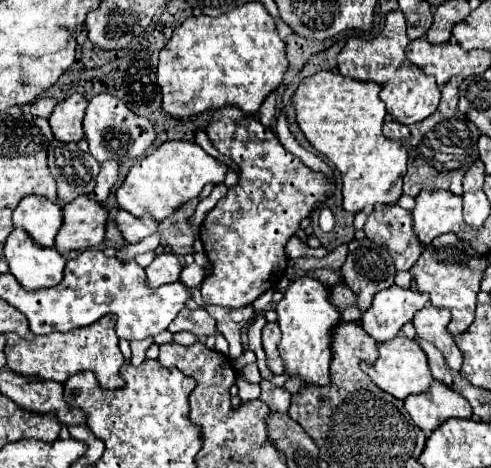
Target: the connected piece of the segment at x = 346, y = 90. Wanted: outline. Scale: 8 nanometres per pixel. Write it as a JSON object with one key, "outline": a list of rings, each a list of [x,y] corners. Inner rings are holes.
{"outline":[[[318,71],[316,75],[304,79],[294,95],[296,121],[310,141],[310,145],[326,155],[342,175],[342,207],[350,213],[360,213],[362,209],[376,205],[394,205],[402,197],[402,177],[406,171],[406,147],[382,135],[382,125],[386,117],[384,101],[378,97],[380,83],[376,81],[360,81],[352,77],[344,77],[336,71]]]}

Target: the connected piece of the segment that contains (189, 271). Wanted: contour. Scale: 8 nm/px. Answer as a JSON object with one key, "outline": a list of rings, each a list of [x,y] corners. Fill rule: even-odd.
{"outline":[[[192,263],[192,265],[186,265],[186,267],[182,269],[180,281],[182,281],[186,287],[200,287],[200,283],[204,281],[204,277],[206,277],[204,269],[198,267],[196,263]]]}

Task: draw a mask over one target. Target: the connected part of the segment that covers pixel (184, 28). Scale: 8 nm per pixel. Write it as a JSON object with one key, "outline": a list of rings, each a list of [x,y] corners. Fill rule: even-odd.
{"outline":[[[254,1],[220,17],[188,17],[160,51],[162,109],[180,121],[220,107],[238,107],[246,115],[256,115],[264,99],[280,87],[288,69],[284,47],[276,21]]]}

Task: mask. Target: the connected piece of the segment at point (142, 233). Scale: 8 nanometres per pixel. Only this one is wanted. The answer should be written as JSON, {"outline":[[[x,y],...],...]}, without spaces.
{"outline":[[[118,211],[116,223],[128,243],[138,243],[144,237],[154,235],[158,231],[158,221],[152,219],[150,215],[134,217],[134,215],[128,215],[128,211]]]}

